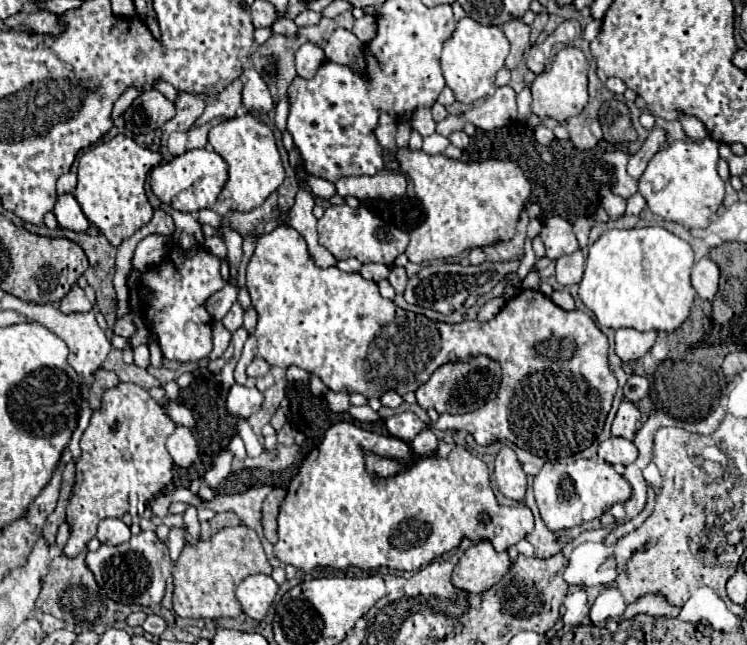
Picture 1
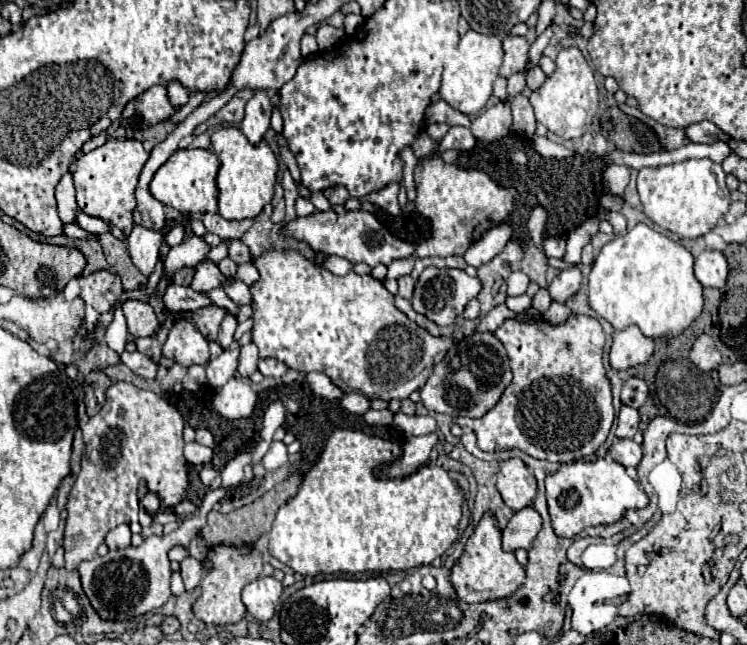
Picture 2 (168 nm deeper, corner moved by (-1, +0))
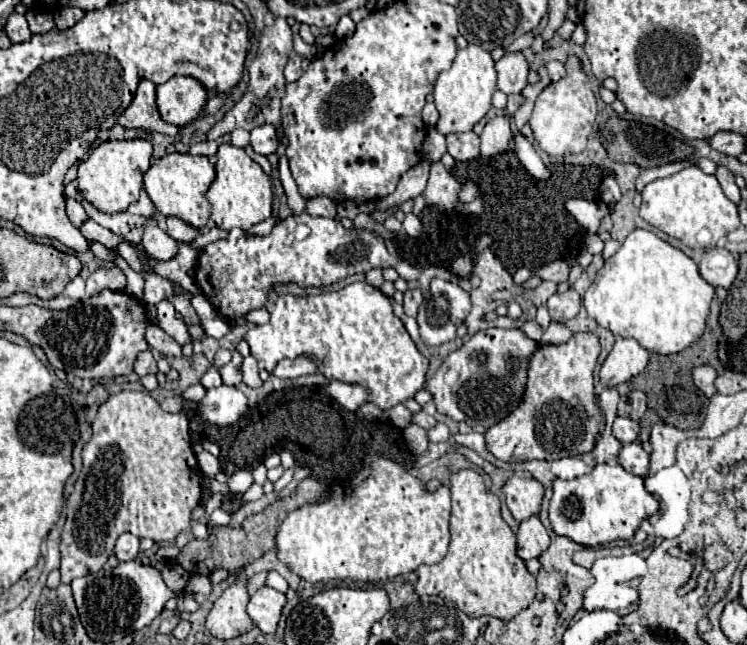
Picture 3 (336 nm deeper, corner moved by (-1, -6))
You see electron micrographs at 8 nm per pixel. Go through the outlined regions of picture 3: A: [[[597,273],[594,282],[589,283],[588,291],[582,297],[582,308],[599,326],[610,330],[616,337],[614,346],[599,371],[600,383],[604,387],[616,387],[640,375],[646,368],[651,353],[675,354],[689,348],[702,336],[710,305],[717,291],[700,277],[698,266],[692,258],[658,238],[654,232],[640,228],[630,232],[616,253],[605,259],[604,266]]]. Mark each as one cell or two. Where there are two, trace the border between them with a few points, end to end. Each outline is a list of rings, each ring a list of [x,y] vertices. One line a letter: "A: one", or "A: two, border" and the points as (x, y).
A: two, border (616, 338), (618, 336), (633, 338), (650, 353)

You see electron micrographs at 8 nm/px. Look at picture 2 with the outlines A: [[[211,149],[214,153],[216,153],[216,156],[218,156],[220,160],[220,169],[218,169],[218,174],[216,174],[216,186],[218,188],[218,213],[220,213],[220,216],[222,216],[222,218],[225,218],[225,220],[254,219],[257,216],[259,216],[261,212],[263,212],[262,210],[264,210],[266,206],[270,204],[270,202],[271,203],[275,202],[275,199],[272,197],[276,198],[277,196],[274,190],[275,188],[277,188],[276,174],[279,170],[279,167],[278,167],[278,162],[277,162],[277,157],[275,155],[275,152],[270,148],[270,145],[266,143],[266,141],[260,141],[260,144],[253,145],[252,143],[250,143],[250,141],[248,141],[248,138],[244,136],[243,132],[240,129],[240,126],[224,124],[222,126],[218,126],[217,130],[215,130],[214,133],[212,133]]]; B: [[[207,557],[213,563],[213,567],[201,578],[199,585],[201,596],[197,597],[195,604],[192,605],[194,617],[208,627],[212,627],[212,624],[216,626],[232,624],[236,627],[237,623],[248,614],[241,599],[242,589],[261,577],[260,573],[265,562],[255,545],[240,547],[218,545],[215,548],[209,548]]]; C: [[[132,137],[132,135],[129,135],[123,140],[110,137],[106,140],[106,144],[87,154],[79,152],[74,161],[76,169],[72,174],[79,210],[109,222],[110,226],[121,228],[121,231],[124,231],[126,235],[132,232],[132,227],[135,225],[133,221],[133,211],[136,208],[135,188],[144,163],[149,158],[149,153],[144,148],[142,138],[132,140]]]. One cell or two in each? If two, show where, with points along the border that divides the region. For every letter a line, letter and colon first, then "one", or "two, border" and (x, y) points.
A: one
B: one
C: one

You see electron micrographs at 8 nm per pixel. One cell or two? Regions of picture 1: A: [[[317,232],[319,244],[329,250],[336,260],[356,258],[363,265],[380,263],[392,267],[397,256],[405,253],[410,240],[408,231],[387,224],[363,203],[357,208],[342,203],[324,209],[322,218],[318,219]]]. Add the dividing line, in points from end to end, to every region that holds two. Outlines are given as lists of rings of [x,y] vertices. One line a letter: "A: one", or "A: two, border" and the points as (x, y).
A: one

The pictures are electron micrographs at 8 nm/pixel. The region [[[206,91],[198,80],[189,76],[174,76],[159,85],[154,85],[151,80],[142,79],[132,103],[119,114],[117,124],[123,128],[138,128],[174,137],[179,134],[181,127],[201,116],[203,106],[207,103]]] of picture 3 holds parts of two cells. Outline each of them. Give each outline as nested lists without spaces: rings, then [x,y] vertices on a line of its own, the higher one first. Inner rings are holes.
[[[174,76],[157,85],[156,102],[164,121],[179,127],[201,116],[207,103],[206,89],[189,76]]]
[[[142,79],[132,103],[119,114],[117,124],[123,128],[138,128],[173,137],[179,134],[181,127],[164,121],[160,116],[156,102],[156,87],[151,80]]]

